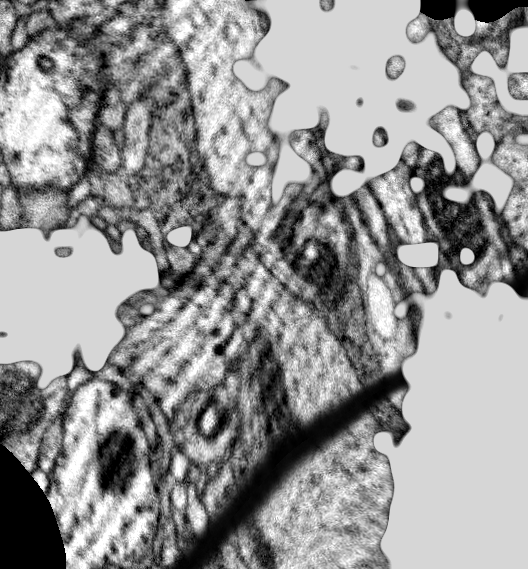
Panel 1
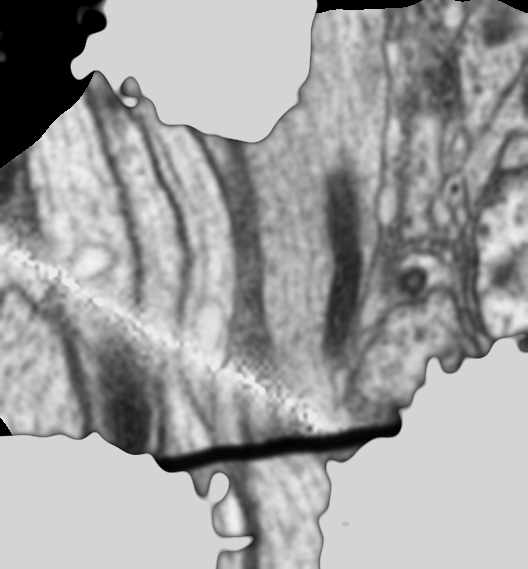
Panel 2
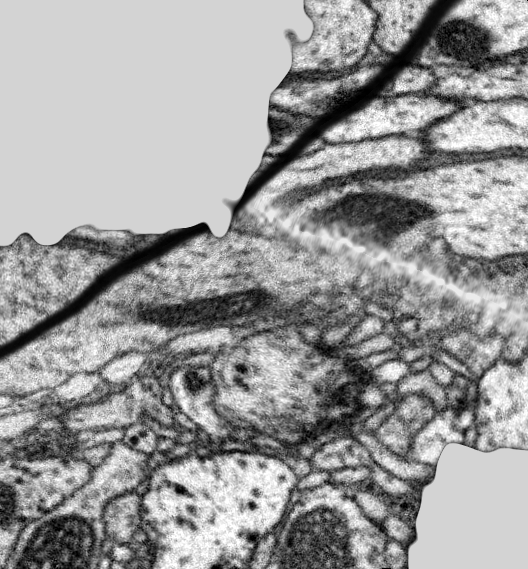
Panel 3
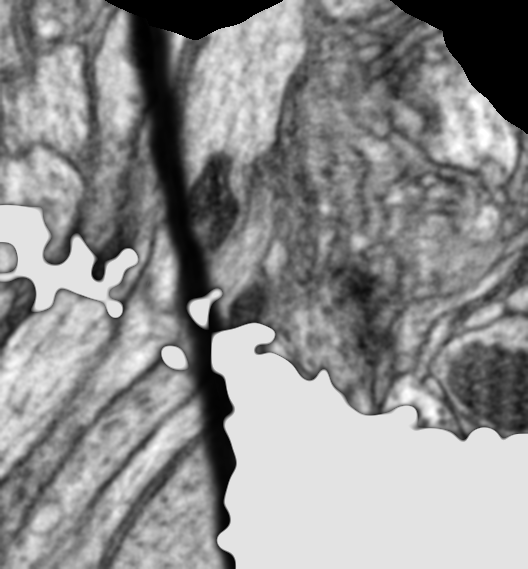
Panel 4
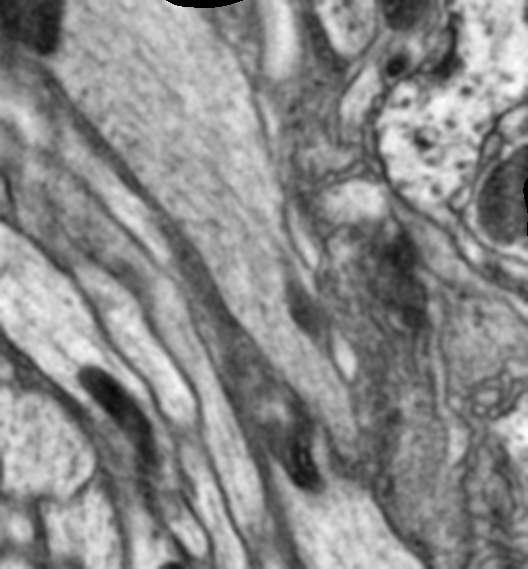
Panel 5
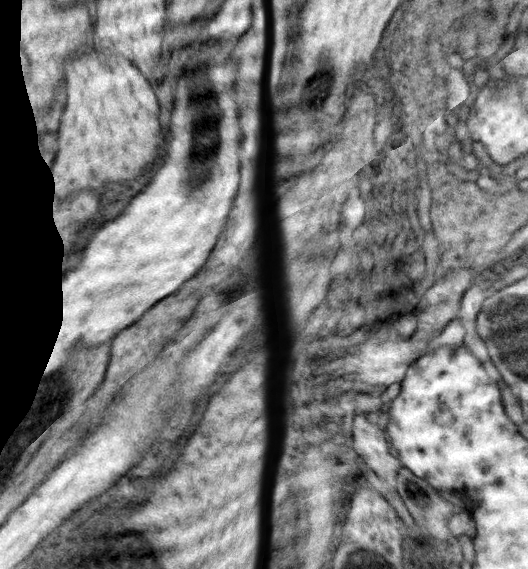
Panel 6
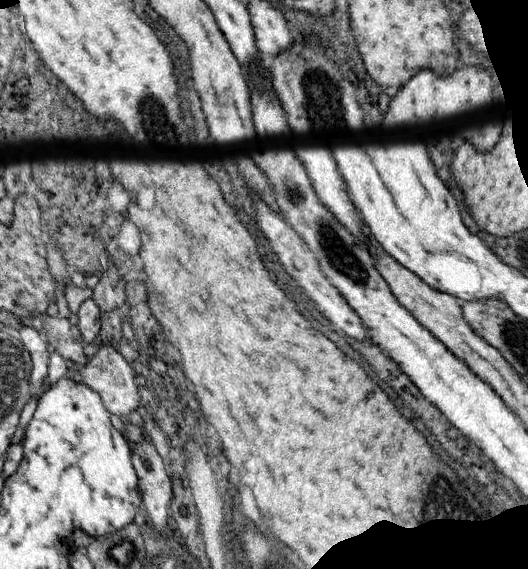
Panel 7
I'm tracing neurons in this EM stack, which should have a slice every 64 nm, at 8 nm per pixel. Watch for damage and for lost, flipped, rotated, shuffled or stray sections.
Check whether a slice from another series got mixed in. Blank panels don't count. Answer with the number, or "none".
none

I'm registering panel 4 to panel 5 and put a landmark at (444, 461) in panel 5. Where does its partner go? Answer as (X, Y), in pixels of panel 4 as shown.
(356, 142)

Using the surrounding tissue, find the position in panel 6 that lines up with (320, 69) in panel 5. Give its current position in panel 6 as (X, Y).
(341, 475)

